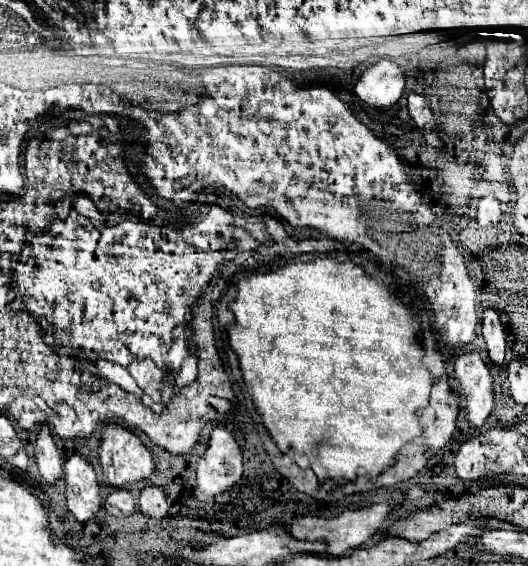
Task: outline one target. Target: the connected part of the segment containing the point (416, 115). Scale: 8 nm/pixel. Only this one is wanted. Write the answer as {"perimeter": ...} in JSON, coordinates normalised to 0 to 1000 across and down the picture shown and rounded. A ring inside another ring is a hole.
{"perimeter":[[[777,164],[773,168],[773,196],[777,196],[777,207],[784,210],[784,217],[792,221],[792,228],[803,235],[811,256],[830,260],[833,242],[826,239],[822,207],[818,207],[818,196],[814,196],[807,175],[799,168],[792,168],[792,164]]]}

